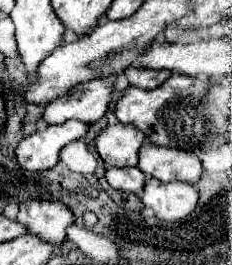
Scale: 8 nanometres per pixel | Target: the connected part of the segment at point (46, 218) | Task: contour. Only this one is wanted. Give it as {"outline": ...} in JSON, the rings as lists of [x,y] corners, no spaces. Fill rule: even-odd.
{"outline":[[[33,198],[19,204],[17,220],[25,224],[31,234],[45,238],[45,242],[61,244],[65,240],[65,228],[73,222],[73,214],[63,202]]]}

